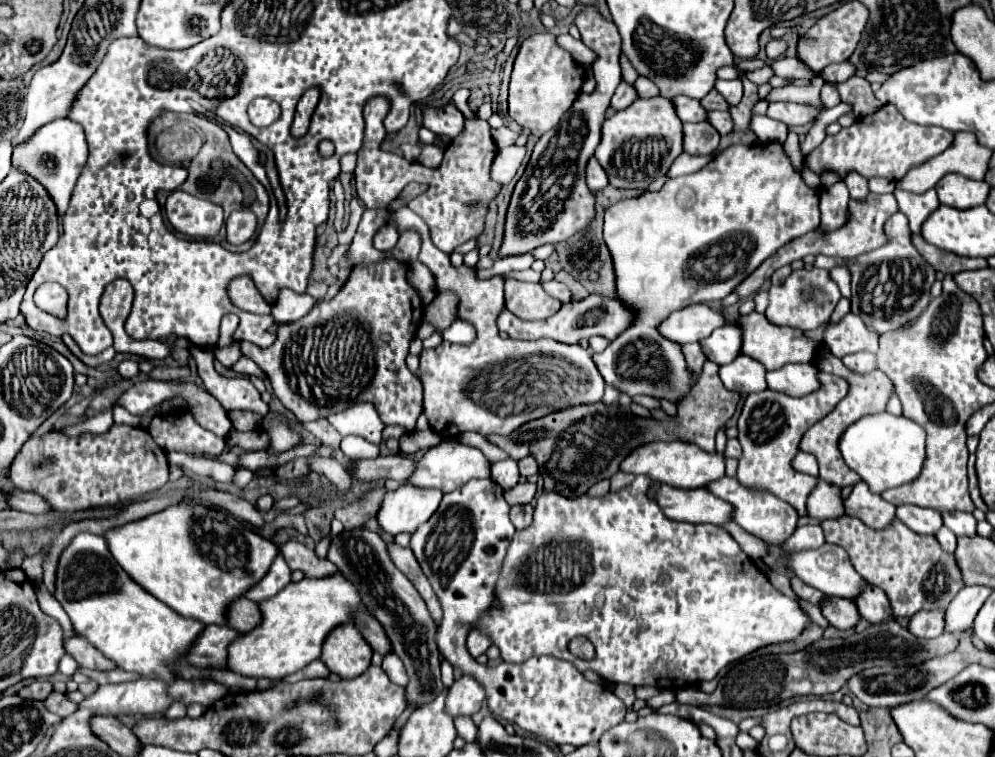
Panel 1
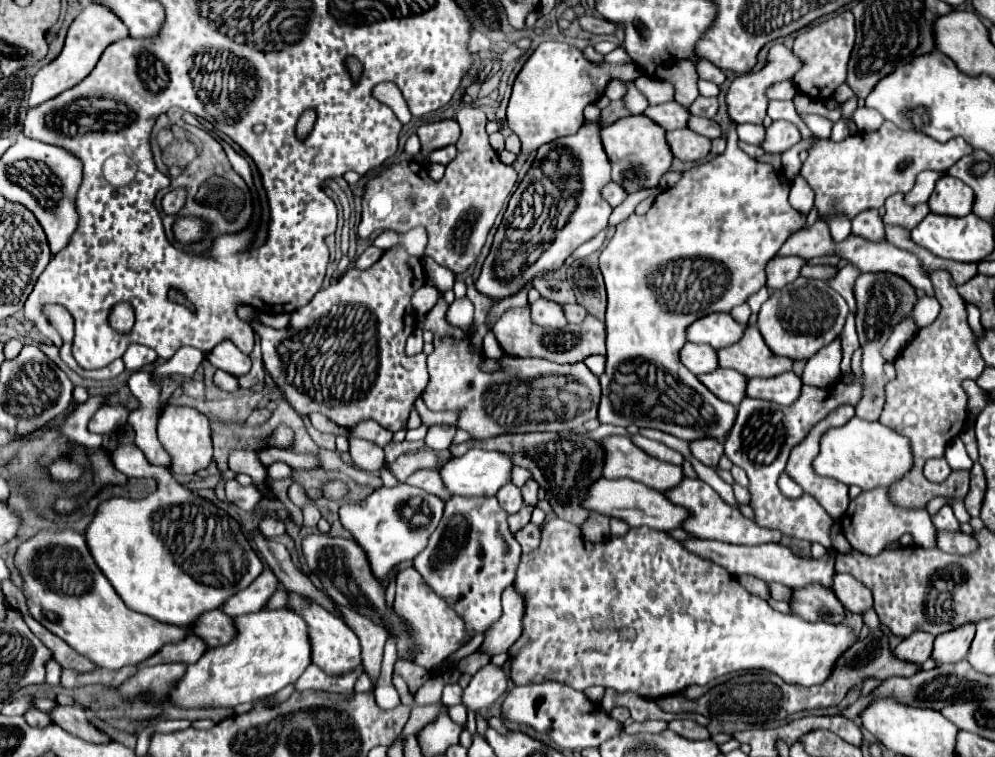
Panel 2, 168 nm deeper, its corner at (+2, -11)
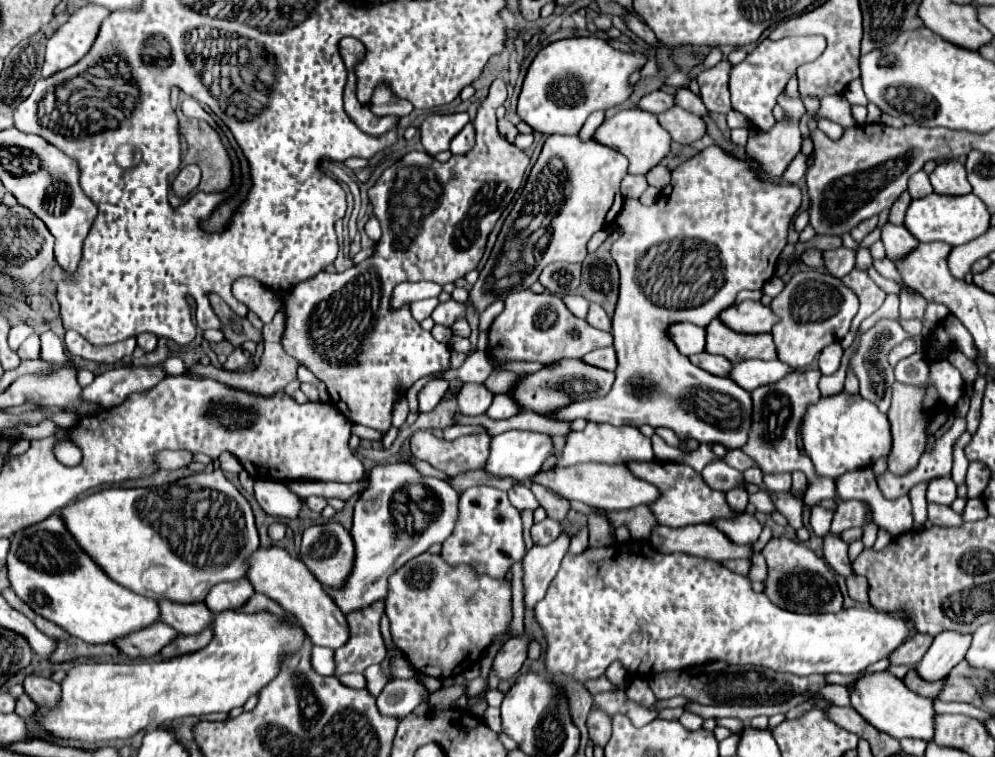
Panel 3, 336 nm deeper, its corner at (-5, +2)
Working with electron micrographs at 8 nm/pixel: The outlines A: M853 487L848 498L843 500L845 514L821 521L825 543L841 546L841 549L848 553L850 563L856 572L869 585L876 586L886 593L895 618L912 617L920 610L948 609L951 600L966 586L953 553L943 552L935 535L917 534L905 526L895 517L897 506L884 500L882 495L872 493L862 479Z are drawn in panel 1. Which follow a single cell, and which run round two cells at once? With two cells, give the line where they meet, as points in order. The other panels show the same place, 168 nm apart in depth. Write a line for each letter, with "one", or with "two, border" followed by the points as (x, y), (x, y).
A: two, border (845, 514), (857, 517), (865, 525), (869, 525), (872, 528), (883, 528), (895, 517)

